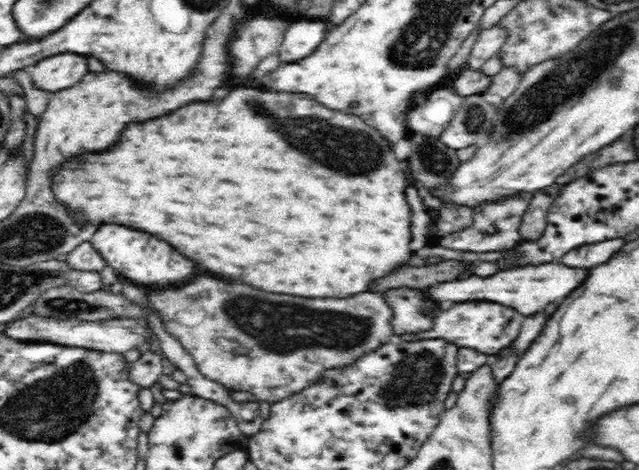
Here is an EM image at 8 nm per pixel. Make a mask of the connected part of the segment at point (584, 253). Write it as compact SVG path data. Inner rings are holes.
M612 239L612 241L602 241L602 243L586 244L584 247L572 249L572 253L562 256L562 263L566 263L568 267L594 267L600 265L604 261L608 261L614 253L620 251L620 239Z

